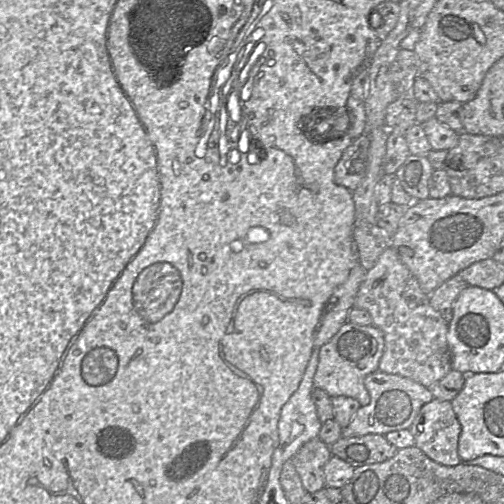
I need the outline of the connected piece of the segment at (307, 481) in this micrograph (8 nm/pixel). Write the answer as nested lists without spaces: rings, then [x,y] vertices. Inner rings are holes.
[[[314,438],[306,442],[288,461],[292,462],[304,489],[313,493],[325,488],[324,466],[331,456],[330,446]]]

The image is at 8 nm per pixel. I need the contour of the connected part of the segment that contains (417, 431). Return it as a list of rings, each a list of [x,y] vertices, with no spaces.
[[[433,399],[425,404],[409,427],[419,448],[434,462],[445,466],[462,463],[458,454],[461,425],[450,401]]]

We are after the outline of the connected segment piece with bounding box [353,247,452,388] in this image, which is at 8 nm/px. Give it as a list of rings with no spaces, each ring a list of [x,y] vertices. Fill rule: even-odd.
[[[388,247],[376,265],[365,273],[353,308],[369,312],[373,324],[384,335],[384,352],[378,371],[409,378],[424,387],[430,387],[452,370],[451,354],[447,343],[449,322],[428,303],[410,307],[403,298],[403,290],[413,278],[402,262],[398,249]]]

